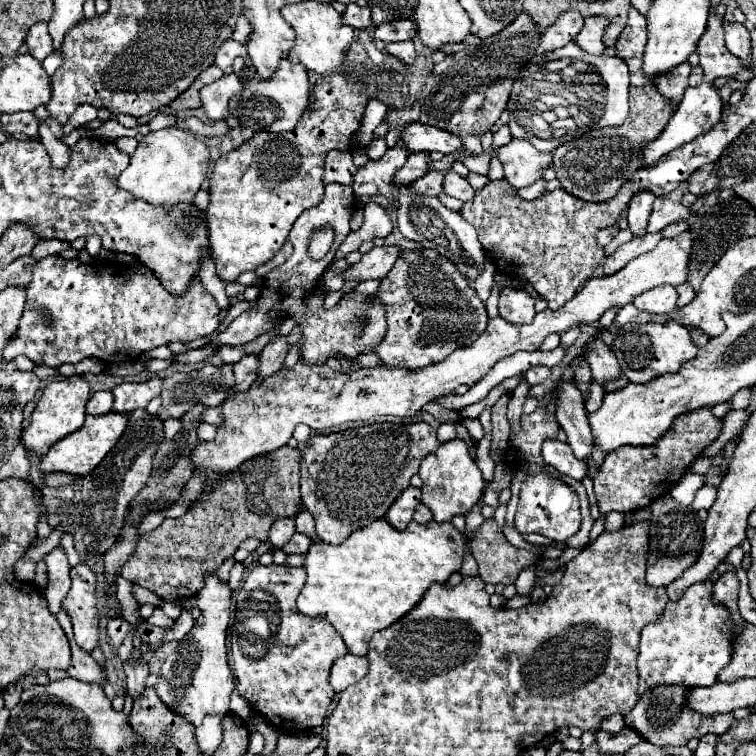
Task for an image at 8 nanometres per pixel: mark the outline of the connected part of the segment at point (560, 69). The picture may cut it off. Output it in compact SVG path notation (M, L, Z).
M568 43L556 51L534 55L522 67L510 93L512 115L508 127L512 131L512 137L518 139L524 137L538 151L554 151L562 143L568 143L592 129L624 123L624 119L628 117L628 85L630 85L630 75L626 61L608 55L588 55L580 51L578 45Z

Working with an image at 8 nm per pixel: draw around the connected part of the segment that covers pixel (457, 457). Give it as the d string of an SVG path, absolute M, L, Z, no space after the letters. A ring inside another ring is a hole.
M462 439L446 441L436 449L436 453L430 453L420 465L420 477L424 483L422 503L432 509L434 521L438 523L450 521L454 515L466 515L466 511L478 503L484 489L482 471L476 467L474 459L468 453L468 445Z

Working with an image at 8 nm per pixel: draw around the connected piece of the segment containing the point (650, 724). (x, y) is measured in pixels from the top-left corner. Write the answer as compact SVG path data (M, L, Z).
M662 685L658 689L650 689L646 691L640 701L636 703L636 707L624 717L628 727L634 727L638 733L642 733L642 737L654 745L686 745L692 737L700 739L708 733L716 733L722 735L724 731L728 731L728 727L732 725L732 715L714 715L714 717L704 717L698 713L690 713L688 707L684 705L684 695L686 695L686 687L680 685Z

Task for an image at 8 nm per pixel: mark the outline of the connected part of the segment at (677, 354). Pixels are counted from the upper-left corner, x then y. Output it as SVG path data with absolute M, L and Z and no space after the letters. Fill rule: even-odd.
M674 319L666 323L628 323L618 331L614 341L614 353L622 365L624 375L632 383L648 383L664 373L676 373L688 361L692 361L698 353L698 347L692 343L690 331L676 323Z

